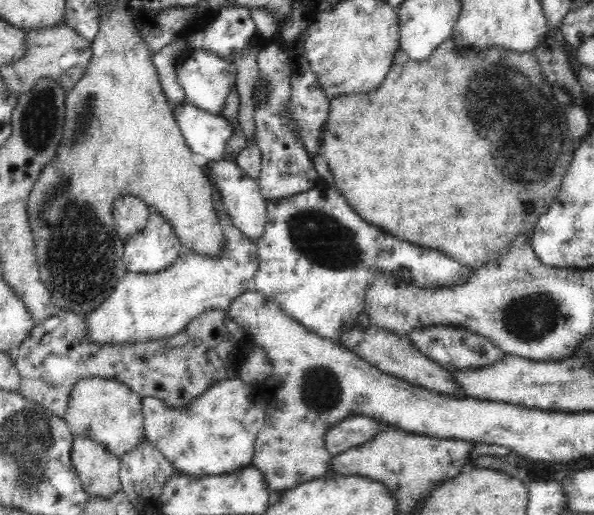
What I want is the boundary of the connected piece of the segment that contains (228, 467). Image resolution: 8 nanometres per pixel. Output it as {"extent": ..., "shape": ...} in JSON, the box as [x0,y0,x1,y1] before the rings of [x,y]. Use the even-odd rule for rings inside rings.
{"extent":[142,377,267,478],"shape":[[[239,377],[213,383],[185,408],[168,407],[160,399],[142,398],[145,440],[152,443],[175,470],[199,478],[224,475],[252,464],[257,436],[265,423],[267,403],[260,391]]]}

